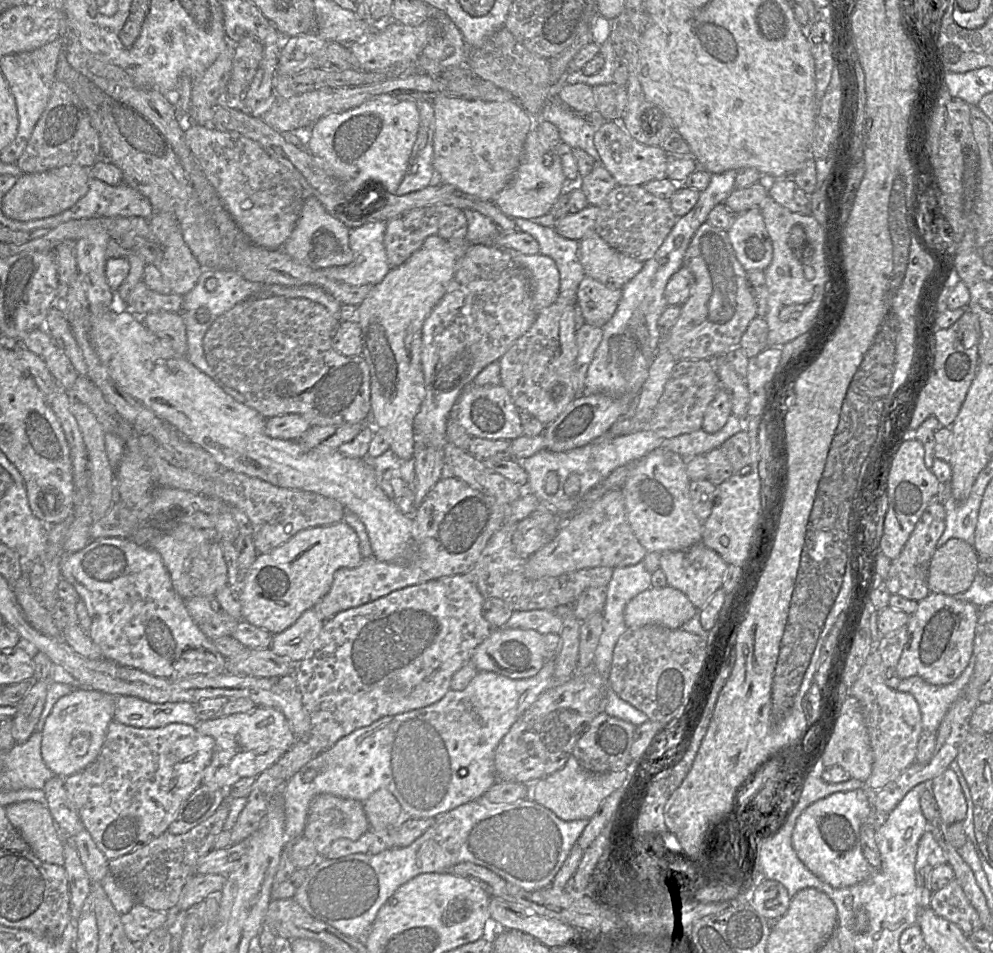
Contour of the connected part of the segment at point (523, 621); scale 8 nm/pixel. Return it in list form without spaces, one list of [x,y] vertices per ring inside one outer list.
[[[553,610],[514,611],[505,628],[535,630],[542,635],[560,634],[563,621]]]

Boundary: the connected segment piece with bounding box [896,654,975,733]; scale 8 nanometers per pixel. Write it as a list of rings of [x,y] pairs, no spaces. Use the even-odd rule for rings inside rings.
[[[972,654],[968,666],[952,683],[933,685],[919,676],[903,679],[897,691],[910,693],[917,701],[921,712],[923,731],[937,732],[950,707],[958,700],[967,686],[975,667]]]

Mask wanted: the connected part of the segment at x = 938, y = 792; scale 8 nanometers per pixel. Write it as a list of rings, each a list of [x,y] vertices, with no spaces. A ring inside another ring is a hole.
[[[947,768],[927,784],[943,822],[947,825],[962,822],[967,814],[967,802],[956,773]]]

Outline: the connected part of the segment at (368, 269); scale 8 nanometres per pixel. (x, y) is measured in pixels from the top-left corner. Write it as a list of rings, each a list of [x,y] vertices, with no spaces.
[[[381,221],[370,222],[349,229],[349,246],[354,255],[352,263],[346,266],[335,266],[320,270],[328,278],[350,286],[376,285],[380,283],[390,270],[384,247],[385,230],[386,222]]]

